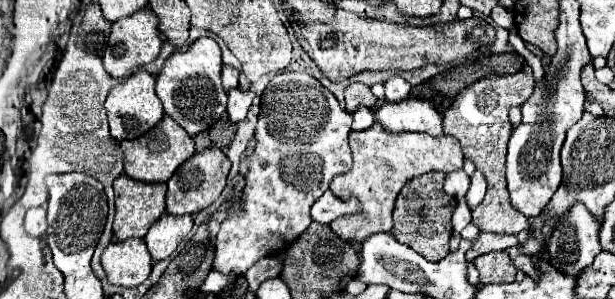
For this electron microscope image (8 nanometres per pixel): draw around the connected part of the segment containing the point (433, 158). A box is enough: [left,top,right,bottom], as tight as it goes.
[329,122,461,242]

